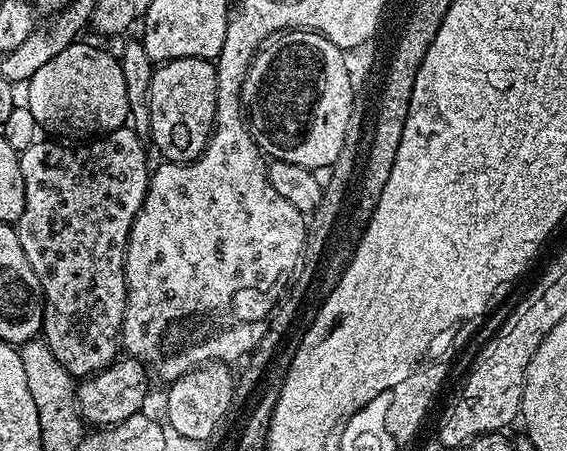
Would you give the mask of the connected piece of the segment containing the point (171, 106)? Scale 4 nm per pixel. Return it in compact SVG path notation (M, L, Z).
M178 58L155 66L149 84L150 141L169 162L194 162L211 139L217 112L216 63L205 58Z

